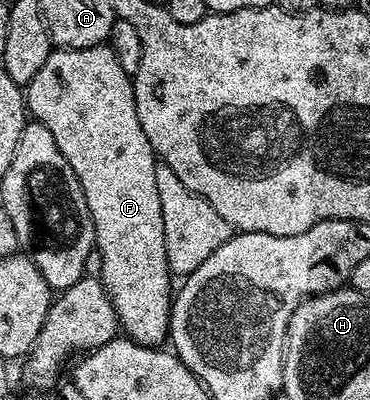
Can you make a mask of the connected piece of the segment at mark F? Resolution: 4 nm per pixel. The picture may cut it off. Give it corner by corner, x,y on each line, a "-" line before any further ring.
91,46
90,48
78,48
77,50
53,49
52,55
42,64
38,76
30,80
26,87
26,110
35,121
46,124
50,128
62,156
66,156
66,164
74,168
74,176
78,176
78,184
82,188
82,196
86,196
86,208
90,208
90,216
94,224
94,236
96,244
94,249
101,254
102,268
99,279
103,282
106,292
116,309
116,315
120,321
123,333
140,346
159,347
160,342
169,337
172,325
172,304
174,301
173,275
168,269
166,236
163,235
163,218
161,201
158,198
157,181
154,180
155,168
158,163
156,153
152,150
150,140
146,140
146,132
142,132
142,124
138,124
138,108
134,104
134,88
129,74
122,72
122,64
118,64
118,56
114,56
111,46

